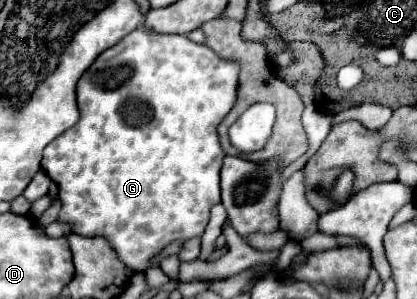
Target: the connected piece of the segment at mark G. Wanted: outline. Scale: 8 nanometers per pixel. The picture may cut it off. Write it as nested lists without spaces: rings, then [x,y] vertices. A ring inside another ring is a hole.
[[[141,25],[133,33],[123,37],[115,47],[101,53],[97,57],[97,61],[85,71],[85,75],[77,83],[77,103],[79,103],[81,119],[71,129],[67,129],[57,139],[53,139],[43,151],[41,167],[59,185],[59,197],[63,203],[59,221],[73,223],[73,233],[79,233],[85,237],[101,235],[101,237],[109,239],[111,245],[115,247],[115,251],[119,253],[119,259],[123,263],[127,263],[129,267],[133,267],[135,271],[147,271],[151,267],[151,259],[155,255],[159,255],[163,251],[163,247],[167,247],[171,241],[201,237],[205,231],[205,225],[209,221],[209,209],[215,203],[219,203],[219,171],[221,171],[225,153],[219,145],[217,127],[237,101],[237,85],[239,85],[239,63],[225,61],[225,59],[217,57],[215,51],[211,51],[207,45],[193,43],[187,35],[161,35],[161,33],[149,31]],[[193,73],[197,77],[191,81]]]

